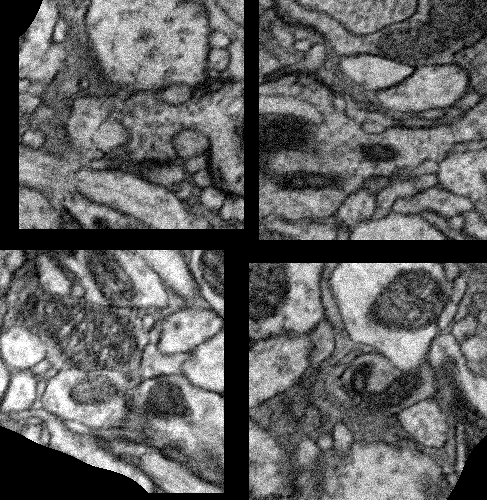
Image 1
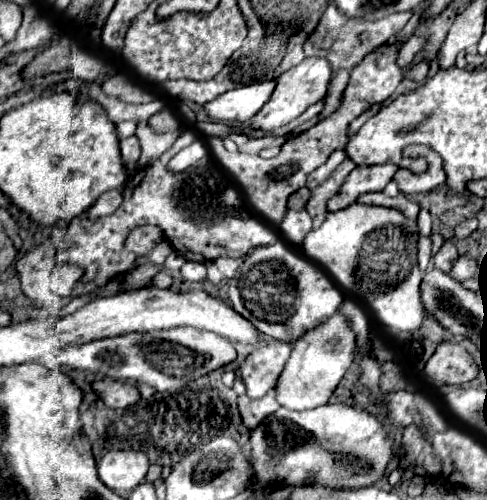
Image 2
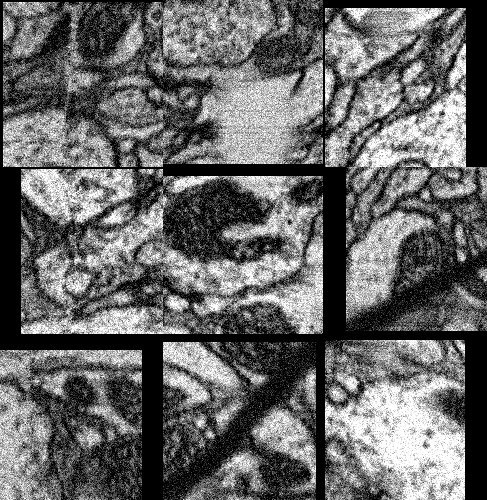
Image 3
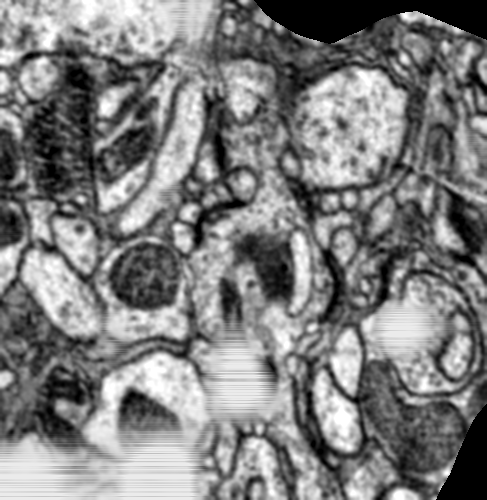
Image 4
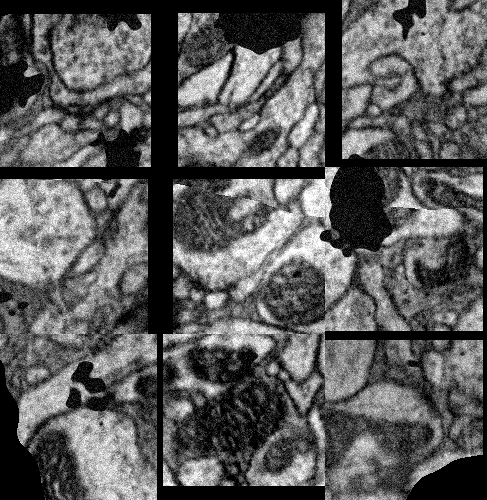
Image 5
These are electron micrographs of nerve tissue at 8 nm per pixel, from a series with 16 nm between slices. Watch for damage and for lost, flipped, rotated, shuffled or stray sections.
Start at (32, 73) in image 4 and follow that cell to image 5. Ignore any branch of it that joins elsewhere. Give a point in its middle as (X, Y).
(201, 476)

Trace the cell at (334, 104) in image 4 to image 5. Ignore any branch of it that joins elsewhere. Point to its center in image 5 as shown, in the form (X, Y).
(29, 228)

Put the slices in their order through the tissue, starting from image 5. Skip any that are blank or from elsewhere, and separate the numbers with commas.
5, 3, 2, 1, 4

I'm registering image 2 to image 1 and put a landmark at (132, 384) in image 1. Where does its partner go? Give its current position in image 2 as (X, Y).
(245, 439)

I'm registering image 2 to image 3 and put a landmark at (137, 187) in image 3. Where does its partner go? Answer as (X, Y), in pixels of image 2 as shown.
(122, 174)

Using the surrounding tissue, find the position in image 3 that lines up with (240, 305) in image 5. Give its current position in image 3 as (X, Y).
(198, 318)

